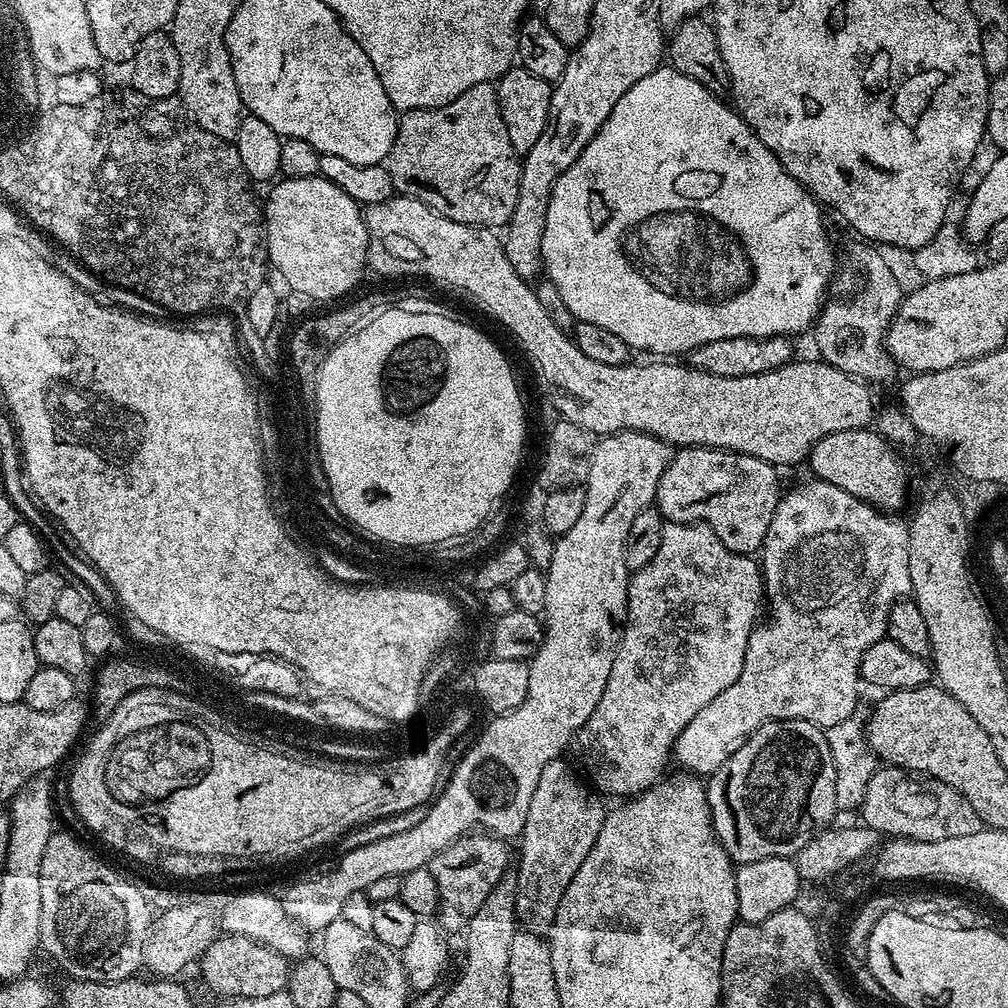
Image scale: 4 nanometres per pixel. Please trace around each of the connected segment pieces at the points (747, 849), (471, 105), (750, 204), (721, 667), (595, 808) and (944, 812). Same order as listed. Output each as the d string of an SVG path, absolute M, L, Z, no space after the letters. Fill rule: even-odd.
M767 720L760 729L766 730L764 740L750 734L747 742L706 780L716 837L736 866L758 862L758 858L795 857L810 838L836 819L834 760L830 748L822 748L825 733L805 720ZM796 730L806 732L812 752L794 742ZM786 736L792 736L792 744Z
M489 82L470 86L446 106L403 113L386 167L399 195L414 198L454 222L500 230L518 206L521 163L521 153L510 146L502 122L496 84Z
M655 68L618 98L614 110L610 110L606 122L598 134L594 134L586 150L582 150L570 170L563 172L558 182L554 182L550 206L546 210L546 226L542 234L543 271L547 279L558 286L558 294L562 294L562 302L566 302L570 314L577 321L595 322L602 326L602 330L611 330L633 350L640 351L641 348L644 352L653 352L656 358L676 358L679 352L687 354L706 342L718 342L722 338L791 337L792 332L811 329L838 268L836 252L824 225L825 209L820 201L780 165L780 159L756 137L735 107L728 105L727 108L720 100L723 99L717 93L706 90L706 86L694 82L694 78L686 78L686 74L676 68Z
M665 523L660 535L660 545L658 554L646 566L639 568L637 572L631 573L628 582L628 619L624 626L624 632L620 635L620 645L614 654L614 666L610 666L610 682L606 682L606 690L602 690L602 698L598 698L598 706L594 706L594 714L586 718L584 725L576 731L574 737L574 749L576 756L580 759L580 764L584 767L586 775L592 779L591 787L597 793L608 796L620 796L616 798L631 798L644 791L645 788L652 787L661 779L660 771L664 768L664 763L670 760L676 747L678 734L690 726L690 718L698 714L698 710L703 710L709 702L714 702L722 690L734 686L738 682L738 674L742 674L742 662L746 658L746 646L750 642L752 629L758 623L758 617L762 612L762 601L766 596L764 586L764 574L759 563L756 564L751 555L742 552L731 552L710 530L710 526L705 524L673 524Z
M559 759L546 764L530 800L530 814L520 835L516 916L527 931L537 934L551 929L562 895L597 841L608 813L602 804L603 799L586 784L578 782L565 762Z
M891 766L877 767L869 780L869 785L866 786L865 800L861 802L858 811L861 821L867 827L873 828L875 832L881 833L885 837L902 840L938 842L942 838L959 838L965 834L974 834L979 832L982 827L978 814L974 812L973 807L966 802L966 798L958 790L952 789L941 781L913 774L904 768Z

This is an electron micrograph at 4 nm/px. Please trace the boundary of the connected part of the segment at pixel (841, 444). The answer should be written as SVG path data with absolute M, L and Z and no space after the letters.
M871 427L855 428L819 440L809 452L806 464L812 467L815 479L830 482L838 490L846 490L846 494L865 500L882 512L896 514L909 499L910 472L900 456L903 455Z

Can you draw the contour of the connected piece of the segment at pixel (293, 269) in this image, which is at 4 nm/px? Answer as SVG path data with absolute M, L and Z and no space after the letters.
M319 174L279 182L271 185L272 193L262 204L271 267L284 275L294 291L312 300L346 295L368 263L368 231L361 205L353 204L350 194L342 194L334 182Z

